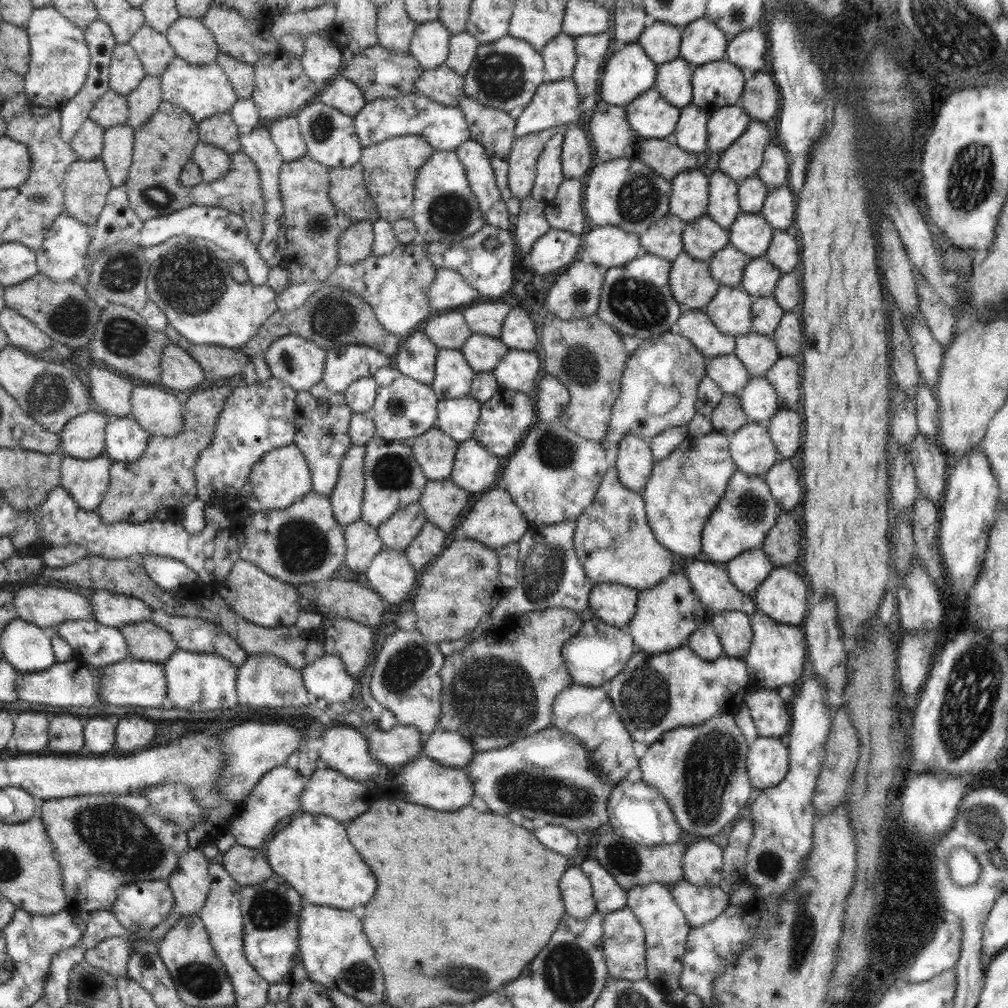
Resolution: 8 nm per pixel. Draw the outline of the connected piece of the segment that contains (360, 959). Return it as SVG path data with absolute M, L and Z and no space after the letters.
M305 903L302 913L298 916L298 947L306 976L314 982L353 996L365 1006L374 1006L386 1001L384 977L376 960L374 948L364 934L362 921L351 911Z

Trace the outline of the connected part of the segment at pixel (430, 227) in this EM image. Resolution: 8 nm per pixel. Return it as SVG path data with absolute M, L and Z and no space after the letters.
M439 151L428 157L426 163L418 169L414 179L414 202L411 221L426 243L438 242L446 245L460 241L479 232L486 224L480 204L468 186L464 166L455 151Z

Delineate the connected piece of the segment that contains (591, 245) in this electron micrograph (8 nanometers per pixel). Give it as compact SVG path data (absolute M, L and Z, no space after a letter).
M593 225L583 239L585 259L603 270L628 264L641 246L638 234L617 225Z

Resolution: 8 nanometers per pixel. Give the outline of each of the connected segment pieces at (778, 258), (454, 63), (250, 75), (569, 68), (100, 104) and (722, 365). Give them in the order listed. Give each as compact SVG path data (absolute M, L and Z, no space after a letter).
M775 230L770 246L764 255L782 273L792 273L801 259L801 249L793 231Z
M466 31L451 35L449 38L449 53L445 64L463 77L468 72L476 56L479 42Z
M219 51L216 62L226 73L238 99L251 98L255 88L253 64L234 59L222 51Z
M560 32L541 50L544 68L550 80L562 80L573 75L576 64L574 37Z
M109 89L96 100L89 118L94 120L106 130L117 124L126 123L129 117L127 95Z
M734 354L707 358L707 361L706 375L726 394L739 395L746 382L752 377Z

